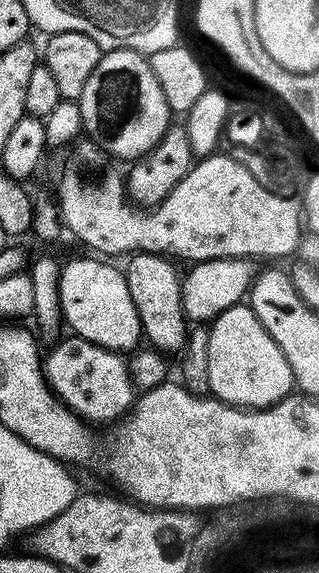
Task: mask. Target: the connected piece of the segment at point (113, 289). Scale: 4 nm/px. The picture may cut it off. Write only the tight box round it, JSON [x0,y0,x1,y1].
[58,254,142,354]

